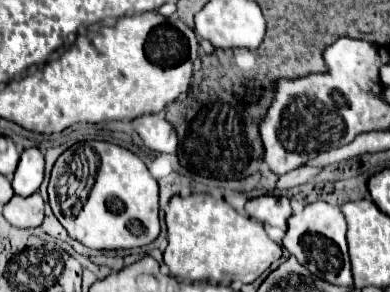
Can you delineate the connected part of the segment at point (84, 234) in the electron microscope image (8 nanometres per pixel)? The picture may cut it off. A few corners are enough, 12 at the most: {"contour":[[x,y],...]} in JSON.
{"contour":[[91,142],[101,166],[73,220],[95,250],[161,232],[157,180],[133,152]]}

